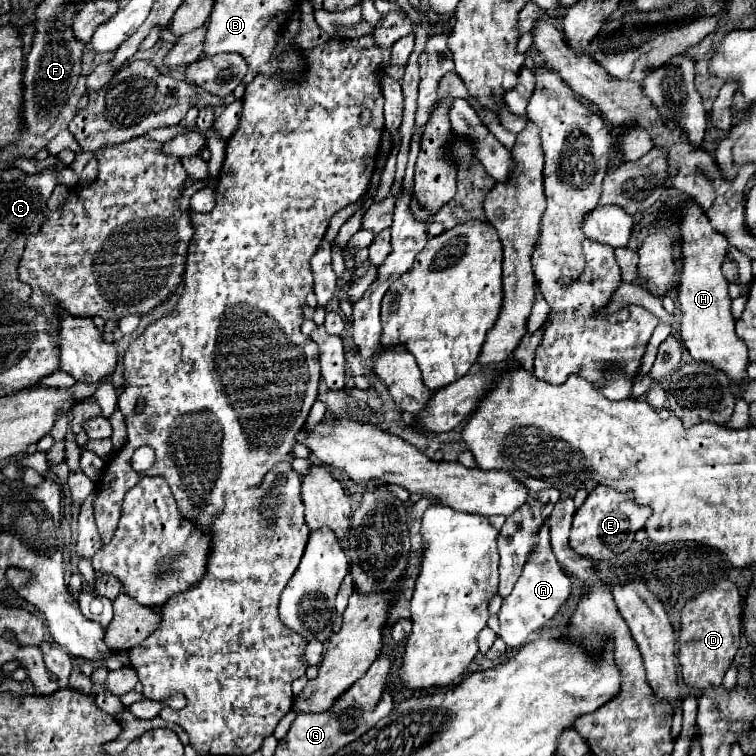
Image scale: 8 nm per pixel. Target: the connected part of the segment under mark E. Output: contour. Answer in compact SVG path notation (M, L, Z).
M596 487L574 515L574 523L570 531L570 547L578 555L592 561L612 559L624 553L632 545L634 533L644 527L648 517L650 517L650 507L636 505L634 501L626 499L622 493L614 491L612 487Z

